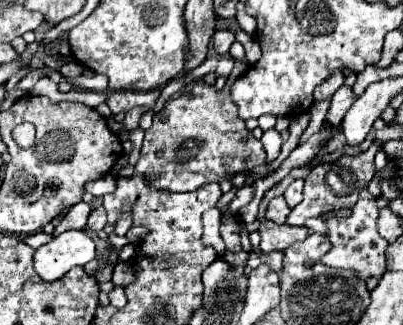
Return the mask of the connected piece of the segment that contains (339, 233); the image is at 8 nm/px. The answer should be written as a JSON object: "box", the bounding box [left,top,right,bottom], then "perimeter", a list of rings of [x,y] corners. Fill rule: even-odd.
{"box":[305,187,387,281],"perimeter":[[[367,187],[359,191],[359,201],[351,209],[349,217],[331,217],[331,219],[307,219],[305,227],[311,231],[317,231],[325,235],[331,241],[329,255],[323,255],[321,263],[333,267],[333,269],[351,269],[357,273],[357,279],[369,281],[369,279],[381,279],[385,273],[385,249],[387,241],[377,231],[377,219],[379,219],[379,207],[377,199],[369,193]]]}

